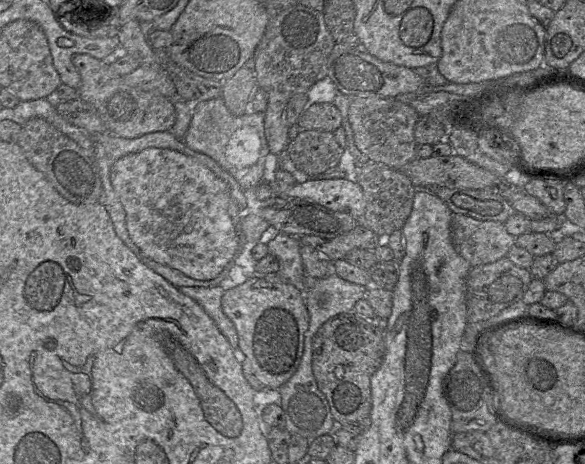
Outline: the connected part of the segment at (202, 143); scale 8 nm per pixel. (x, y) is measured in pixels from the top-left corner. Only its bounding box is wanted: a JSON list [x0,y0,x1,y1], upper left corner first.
[182,97,270,190]

